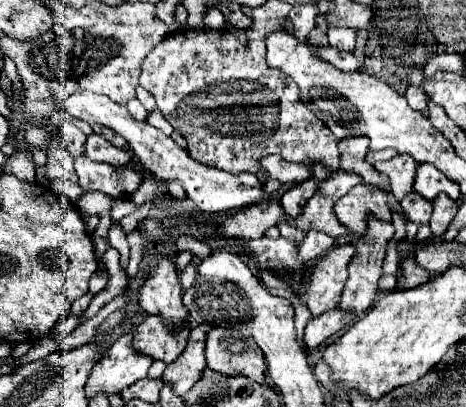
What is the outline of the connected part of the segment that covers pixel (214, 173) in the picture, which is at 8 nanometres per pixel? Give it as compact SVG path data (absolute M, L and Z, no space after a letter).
M77 92L77 94L71 94L69 98L65 98L63 106L73 118L85 120L89 124L97 122L97 124L103 124L103 126L115 130L117 134L121 134L129 142L133 152L139 156L139 162L147 172L163 178L165 182L179 180L183 184L185 192L187 192L187 198L191 198L207 214L217 214L217 212L227 212L227 210L241 210L243 206L269 202L271 198L275 198L275 196L271 196L263 190L263 184L253 174L247 174L247 172L245 174L229 174L225 170L211 168L211 166L205 166L205 164L193 160L187 154L187 150L179 148L173 142L173 138L165 136L161 130L153 128L149 122L135 120L127 112L125 106L111 102L107 96L99 96L99 94L93 94L93 92Z

